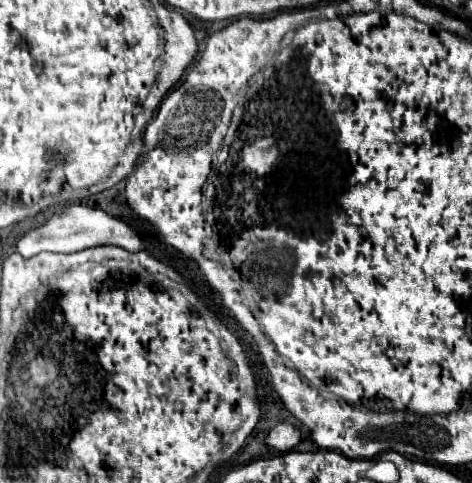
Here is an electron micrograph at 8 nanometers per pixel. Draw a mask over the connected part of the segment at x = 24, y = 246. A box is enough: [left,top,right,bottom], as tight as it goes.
[16,205,144,259]

